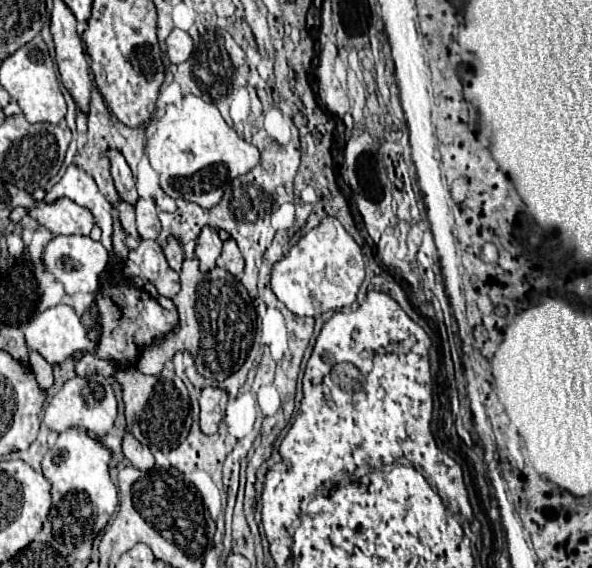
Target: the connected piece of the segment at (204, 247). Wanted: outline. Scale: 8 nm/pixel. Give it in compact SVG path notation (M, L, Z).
M205 226L197 238L195 256L199 260L201 272L209 272L217 266L217 258L221 256L221 240L217 236L217 230Z

